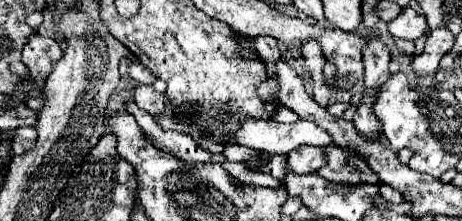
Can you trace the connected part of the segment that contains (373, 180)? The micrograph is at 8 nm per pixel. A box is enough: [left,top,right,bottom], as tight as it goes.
[317,143,383,185]

